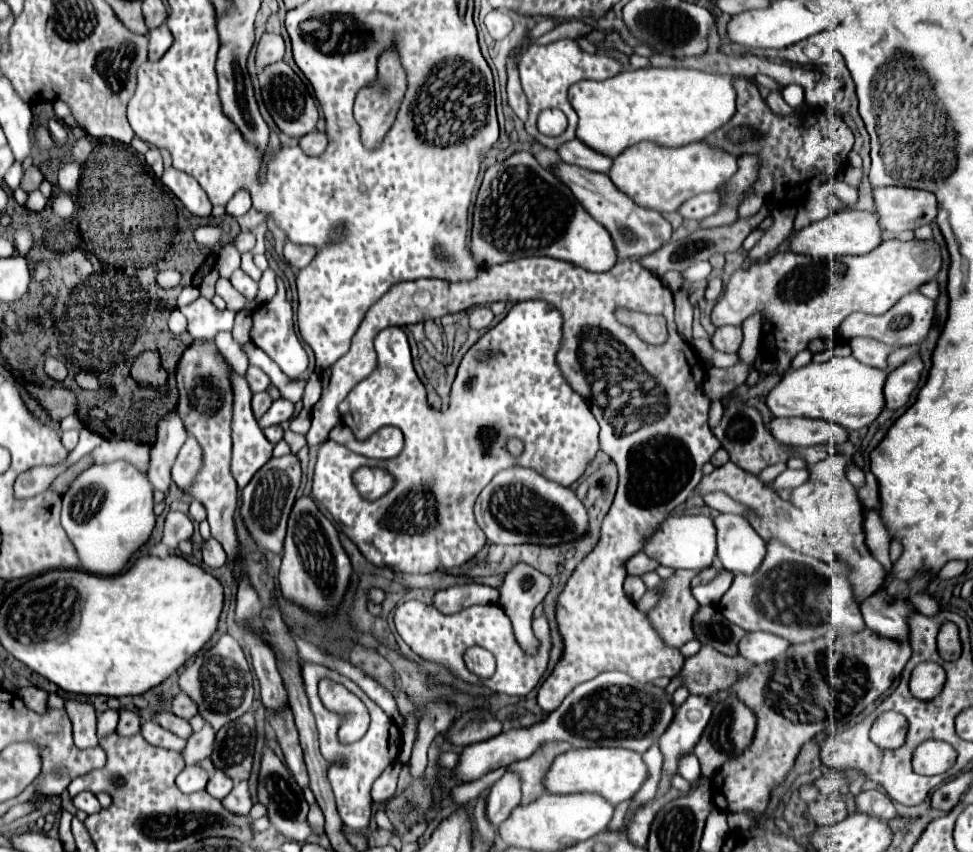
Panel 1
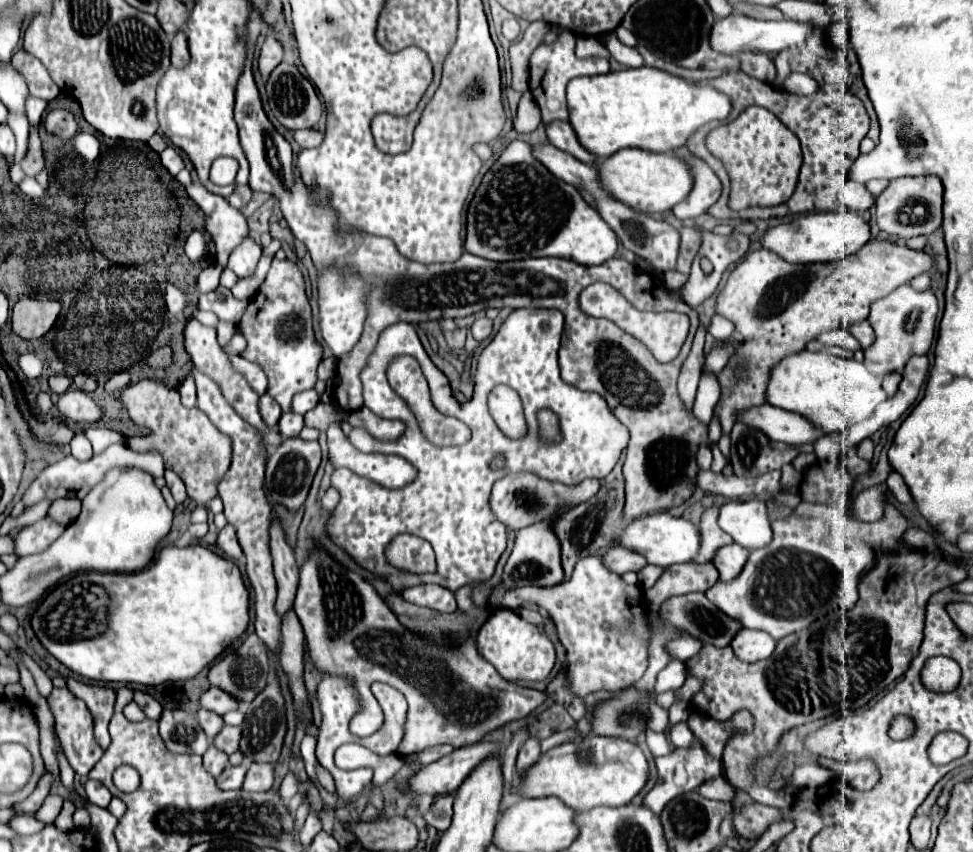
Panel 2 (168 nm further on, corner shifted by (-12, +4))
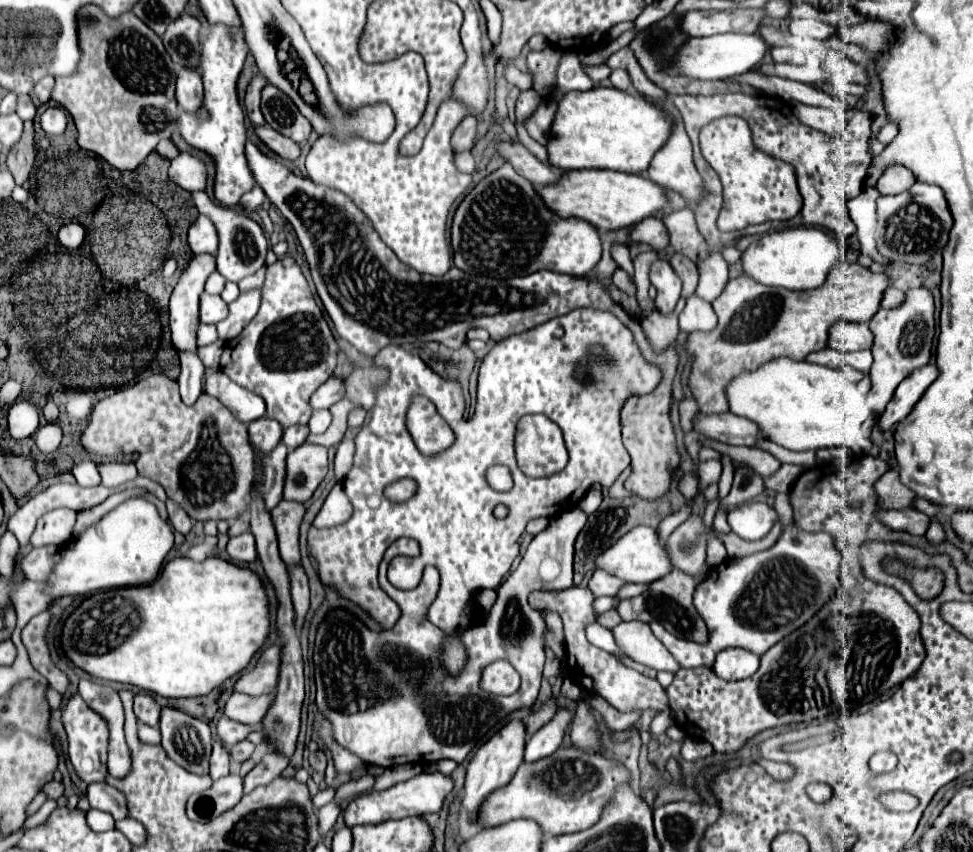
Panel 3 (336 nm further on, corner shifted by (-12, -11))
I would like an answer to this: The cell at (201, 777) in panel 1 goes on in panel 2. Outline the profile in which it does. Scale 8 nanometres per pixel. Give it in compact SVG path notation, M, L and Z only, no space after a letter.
M210 745L210 749L204 753L204 769L212 777L218 777L226 765L228 765L228 755L220 753L218 749L212 749L212 745Z

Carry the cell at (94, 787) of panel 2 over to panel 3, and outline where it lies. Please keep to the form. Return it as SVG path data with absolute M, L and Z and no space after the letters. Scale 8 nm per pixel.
M92 782L88 784L88 800L92 808L110 812L114 820L128 818L128 806L126 806L126 796L110 786L108 782Z

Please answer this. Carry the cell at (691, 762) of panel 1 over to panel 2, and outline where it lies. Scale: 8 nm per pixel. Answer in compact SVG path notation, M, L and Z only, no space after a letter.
M678 723L670 729L670 741L674 747L692 749L696 743L696 737L694 737L694 733L690 733L690 727L686 723Z

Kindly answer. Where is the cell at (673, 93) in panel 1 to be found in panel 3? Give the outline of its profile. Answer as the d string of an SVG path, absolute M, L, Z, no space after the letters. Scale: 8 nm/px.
M592 88L564 94L550 128L546 150L552 168L608 168L642 174L668 136L670 120L644 98L616 88Z

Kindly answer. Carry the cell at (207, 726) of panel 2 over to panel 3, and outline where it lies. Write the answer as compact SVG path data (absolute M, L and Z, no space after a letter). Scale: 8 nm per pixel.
M220 718L220 722L218 722L218 738L222 740L222 744L224 744L226 748L234 746L234 744L240 742L240 740L246 740L246 736L248 736L250 732L256 732L256 730L262 730L262 724L248 726L248 724L230 720L230 718Z

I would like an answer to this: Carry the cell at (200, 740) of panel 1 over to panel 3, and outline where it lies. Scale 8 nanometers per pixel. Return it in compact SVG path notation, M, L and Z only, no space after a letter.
M248 740L238 742L238 744L234 744L234 746L230 748L230 756L232 756L232 760L238 762L238 764L242 764L244 760L248 760L248 758L252 756L252 752L254 752L254 744L248 742Z

